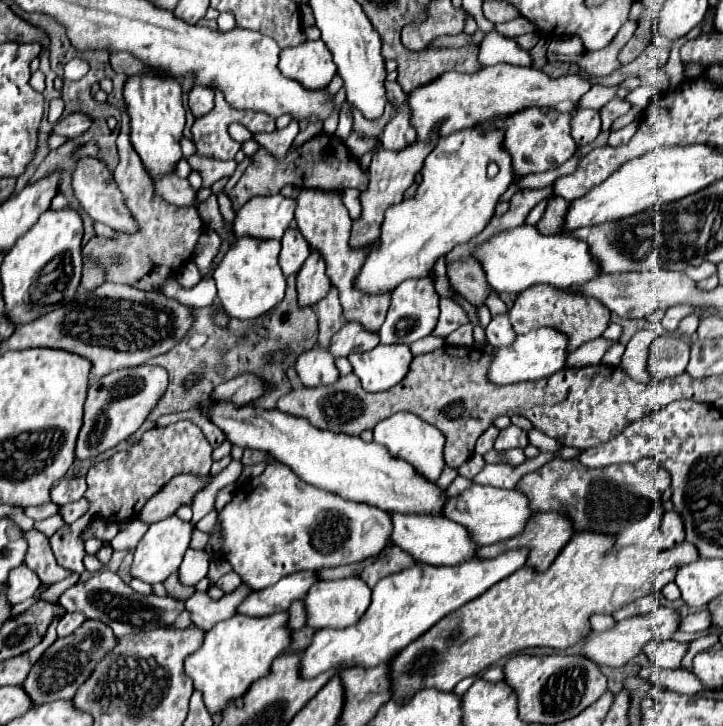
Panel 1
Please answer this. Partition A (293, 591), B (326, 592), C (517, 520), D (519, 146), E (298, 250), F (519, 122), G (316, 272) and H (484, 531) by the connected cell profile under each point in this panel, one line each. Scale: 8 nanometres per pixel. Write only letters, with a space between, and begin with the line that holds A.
A
B
C H
D F
E
G

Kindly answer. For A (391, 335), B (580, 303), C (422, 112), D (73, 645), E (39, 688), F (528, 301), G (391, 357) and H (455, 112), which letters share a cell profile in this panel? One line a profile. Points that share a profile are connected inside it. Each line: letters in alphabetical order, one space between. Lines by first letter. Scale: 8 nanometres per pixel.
A
B F
C H
D E
G

